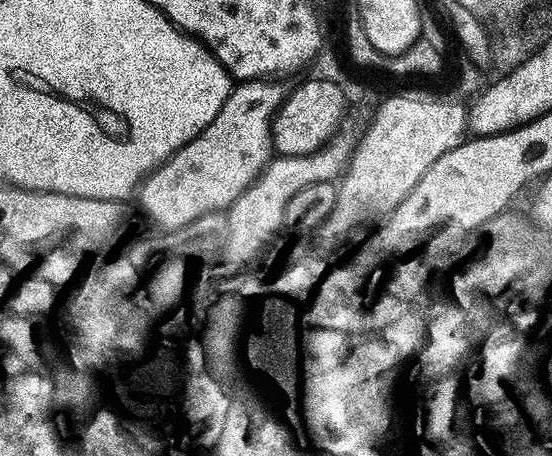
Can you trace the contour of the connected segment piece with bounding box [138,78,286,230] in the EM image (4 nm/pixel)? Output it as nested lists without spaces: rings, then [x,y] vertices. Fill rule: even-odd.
[[[265,78],[237,83],[214,122],[143,178],[138,188],[140,208],[150,223],[171,230],[202,216],[223,213],[256,180],[270,159],[271,119],[286,95],[276,82]]]

